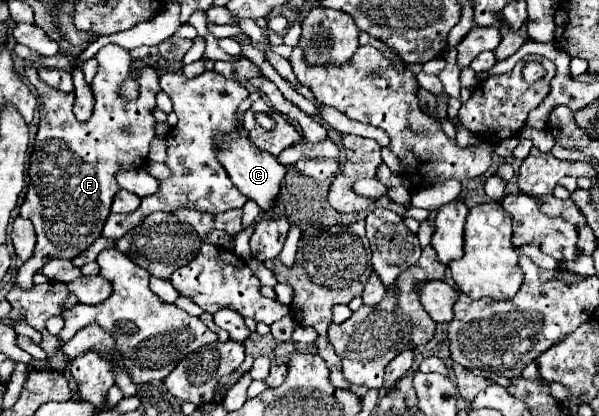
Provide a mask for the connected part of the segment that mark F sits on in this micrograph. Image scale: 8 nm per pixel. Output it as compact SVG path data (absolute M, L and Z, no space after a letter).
M108 44L104 48L100 48L94 56L98 60L98 70L96 76L92 80L92 92L96 98L96 106L94 106L94 114L88 122L80 122L76 120L73 112L74 92L64 93L46 86L40 78L34 66L26 66L22 76L36 88L38 92L38 104L40 104L40 126L38 126L38 134L36 134L36 142L34 142L34 152L30 156L30 188L28 194L24 198L24 204L20 206L20 216L28 218L38 234L38 242L36 242L36 250L34 256L18 270L18 280L16 284L20 288L30 288L32 286L32 276L42 270L42 262L50 260L50 258L76 258L80 252L84 252L100 234L104 228L104 222L110 214L110 206L112 206L112 198L118 192L118 182L114 178L114 174L118 170L134 170L134 168L142 168L146 164L146 156L148 156L148 146L154 138L154 116L152 110L156 106L156 94L160 92L160 82L158 82L158 72L154 68L142 68L136 76L138 76L138 84L140 84L140 96L134 102L126 102L124 98L118 98L118 86L132 74L132 62L130 62L130 54L128 50L116 46L116 44Z

